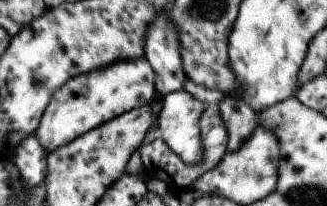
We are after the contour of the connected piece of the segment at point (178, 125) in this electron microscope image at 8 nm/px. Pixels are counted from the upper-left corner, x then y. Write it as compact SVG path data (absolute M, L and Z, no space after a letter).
M180 90L161 96L161 108L155 121L157 137L176 154L186 167L200 161L198 117L205 103Z

